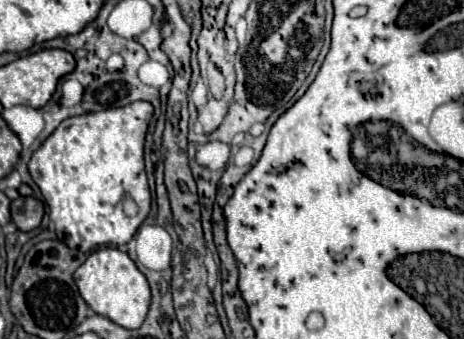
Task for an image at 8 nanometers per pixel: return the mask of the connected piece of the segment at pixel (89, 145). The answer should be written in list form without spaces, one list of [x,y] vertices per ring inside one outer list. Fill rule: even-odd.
[[[134,101],[124,107],[68,117],[40,149],[34,151],[28,171],[50,207],[58,241],[70,249],[88,253],[98,245],[124,245],[150,213],[150,189],[144,173],[144,137],[152,111],[148,101]],[[126,199],[134,199],[140,209],[134,217],[122,211]]]

